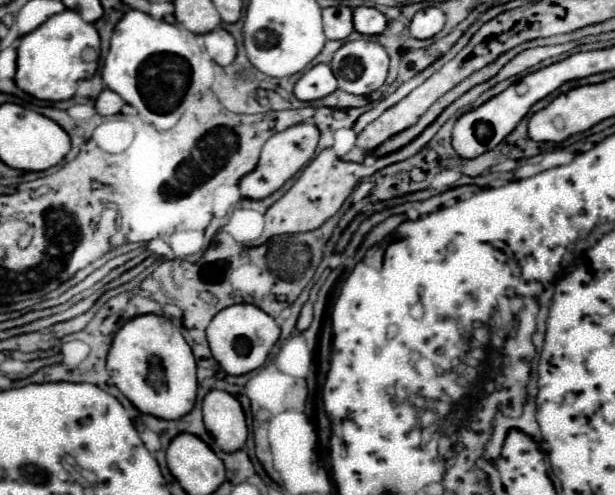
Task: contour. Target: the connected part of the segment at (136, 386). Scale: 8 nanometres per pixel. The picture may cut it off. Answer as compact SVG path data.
M156 314L136 316L114 336L108 374L118 390L142 412L162 420L186 416L196 402L196 360L172 320Z

